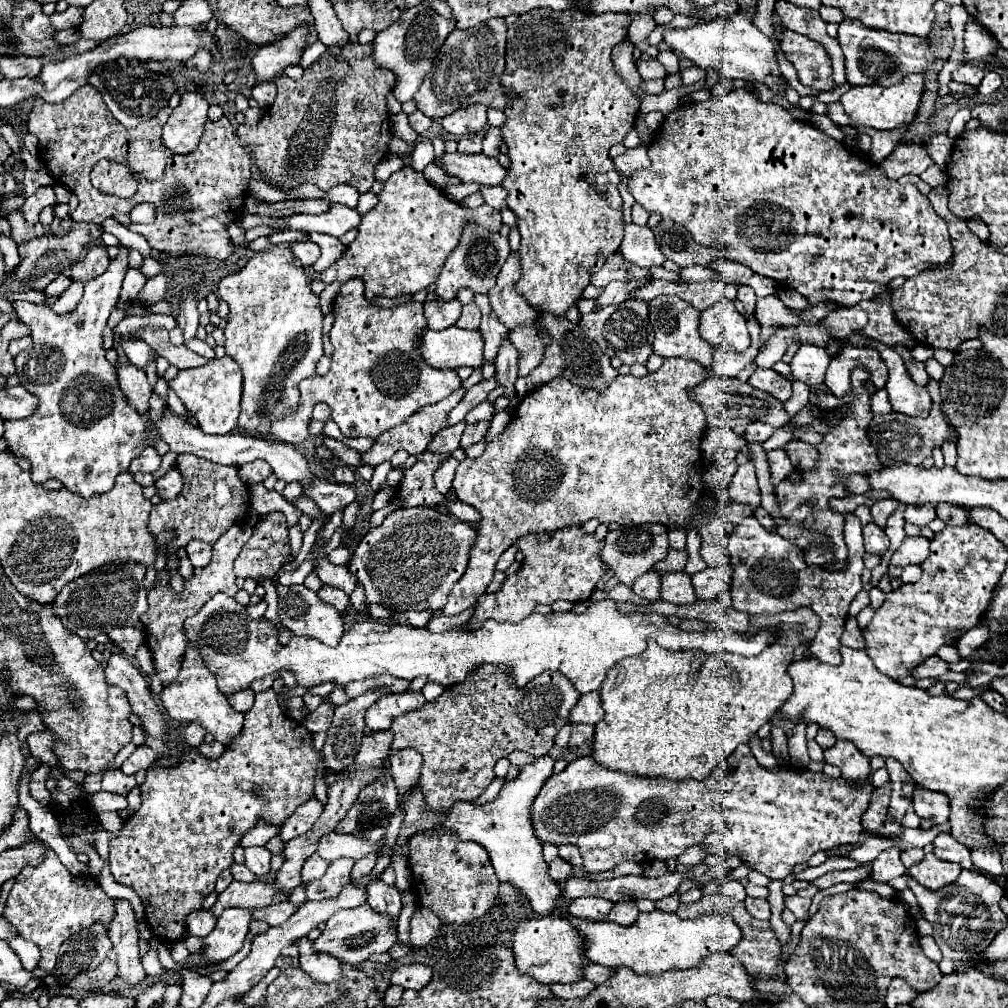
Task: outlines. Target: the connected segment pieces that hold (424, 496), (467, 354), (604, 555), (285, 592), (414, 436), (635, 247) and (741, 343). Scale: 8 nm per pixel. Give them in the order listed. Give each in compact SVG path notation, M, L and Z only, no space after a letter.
M420 454L418 462L404 472L400 488L396 492L396 496L402 498L402 508L434 506L444 502L444 496L436 490L432 480L432 472L444 458L450 458L450 454Z
M450 326L446 330L426 328L418 338L418 354L432 368L482 366L482 336L478 330Z
M638 524L628 526L624 530L610 530L604 538L604 548L600 552L602 562L608 566L608 570L614 572L614 578L626 586L632 586L638 576L652 570L652 566L666 558L668 554L668 538L666 528L662 524Z
M278 584L276 590L278 590L278 620L284 628L292 630L298 636L316 638L328 646L334 646L334 642L340 640L340 636L344 634L342 616L334 606L322 602L314 590L306 588L304 584L296 584L296 586Z
M458 388L454 394L450 394L450 396L444 398L442 402L418 410L418 412L412 414L406 422L402 422L402 424L390 428L386 434L378 436L376 442L374 442L374 446L372 446L368 452L362 454L362 460L364 460L366 464L370 464L370 466L378 466L378 464L390 460L390 456L392 456L396 450L400 450L400 448L404 448L408 454L420 454L420 452L424 452L426 446L428 446L428 442L434 438L434 434L440 432L440 430L446 426L446 416L448 416L448 412L462 400L462 394L464 394L464 392L466 392L464 388Z
M622 222L622 232L624 236L618 248L618 252L622 252L622 258L642 268L664 264L666 256L660 252L654 232L648 226Z
M722 298L700 316L700 336L712 346L732 346L742 352L750 348L746 318L734 308L732 300Z

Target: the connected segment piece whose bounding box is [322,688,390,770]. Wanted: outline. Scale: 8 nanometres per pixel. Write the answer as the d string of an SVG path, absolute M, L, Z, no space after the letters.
M374 688L368 690L346 704L336 706L332 726L328 728L328 738L322 748L326 766L332 770L346 770L356 754L358 754L358 742L362 742L364 736L364 712L382 696L388 696L390 690L386 688Z

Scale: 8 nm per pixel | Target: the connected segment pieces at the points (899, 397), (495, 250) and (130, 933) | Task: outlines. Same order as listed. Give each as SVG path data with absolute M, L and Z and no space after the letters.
M854 332L848 338L834 338L834 342L830 342L830 346L826 346L826 352L830 356L836 356L846 344L852 346L874 346L882 360L888 366L888 382L886 382L886 392L892 404L894 412L902 412L908 416L928 416L932 400L928 396L928 390L922 386L916 386L916 382L910 378L904 360L900 358L900 354L896 354L890 346L880 344L878 340L870 340L866 336L862 336L860 332Z
M468 226L464 230L460 246L452 250L452 254L448 256L440 276L436 280L436 294L442 300L456 298L460 288L470 288L474 294L486 294L494 286L496 276L498 276L504 260L508 258L508 254L510 254L508 238L504 238L500 234L490 234L488 230L484 230L480 226Z
M114 900L114 918L110 924L110 940L118 954L118 976L130 984L138 984L146 978L142 962L138 958L140 930L128 900Z

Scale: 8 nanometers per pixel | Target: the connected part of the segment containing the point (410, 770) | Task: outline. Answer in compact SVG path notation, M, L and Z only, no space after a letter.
M412 748L390 750L388 770L396 782L400 796L404 796L410 790L410 786L414 788L418 784L420 764L422 764L422 754L418 754L418 750Z

